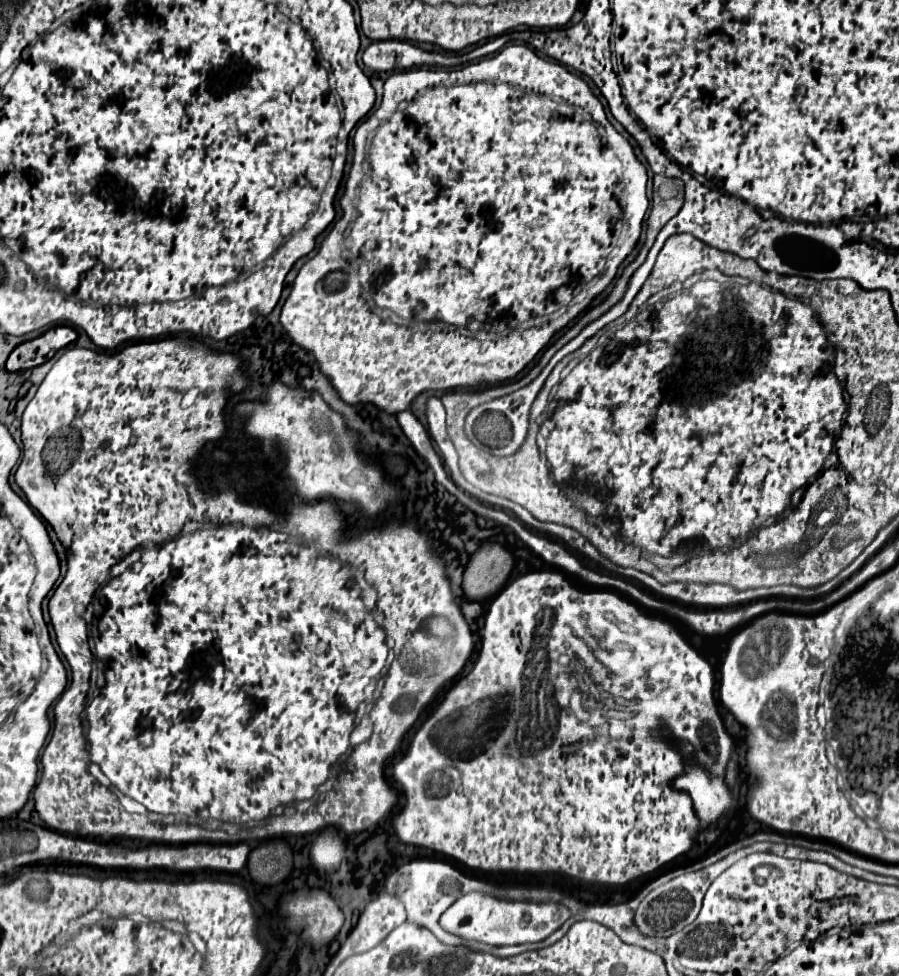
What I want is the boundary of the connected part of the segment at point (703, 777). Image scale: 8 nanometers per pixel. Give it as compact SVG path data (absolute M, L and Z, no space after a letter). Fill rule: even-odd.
M688 761L684 777L674 779L674 787L690 793L702 827L716 823L732 805L732 797L724 779L710 779L708 773L702 771L702 767L698 767L694 761Z

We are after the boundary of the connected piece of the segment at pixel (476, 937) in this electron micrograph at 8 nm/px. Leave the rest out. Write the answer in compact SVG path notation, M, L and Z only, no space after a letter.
M468 893L452 903L446 913L440 917L440 927L452 935L458 935L468 941L486 943L492 947L502 945L520 945L520 943L536 943L554 933L566 919L570 911L562 905L554 903L508 903L494 899L484 893Z

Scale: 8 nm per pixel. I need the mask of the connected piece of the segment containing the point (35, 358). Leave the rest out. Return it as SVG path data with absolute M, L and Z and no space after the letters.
M52 327L46 333L42 333L36 339L24 341L22 345L18 345L8 361L6 361L6 369L8 371L18 371L18 369L28 369L28 367L36 367L42 365L44 361L48 361L58 349L70 345L72 341L76 341L76 331L72 327Z

